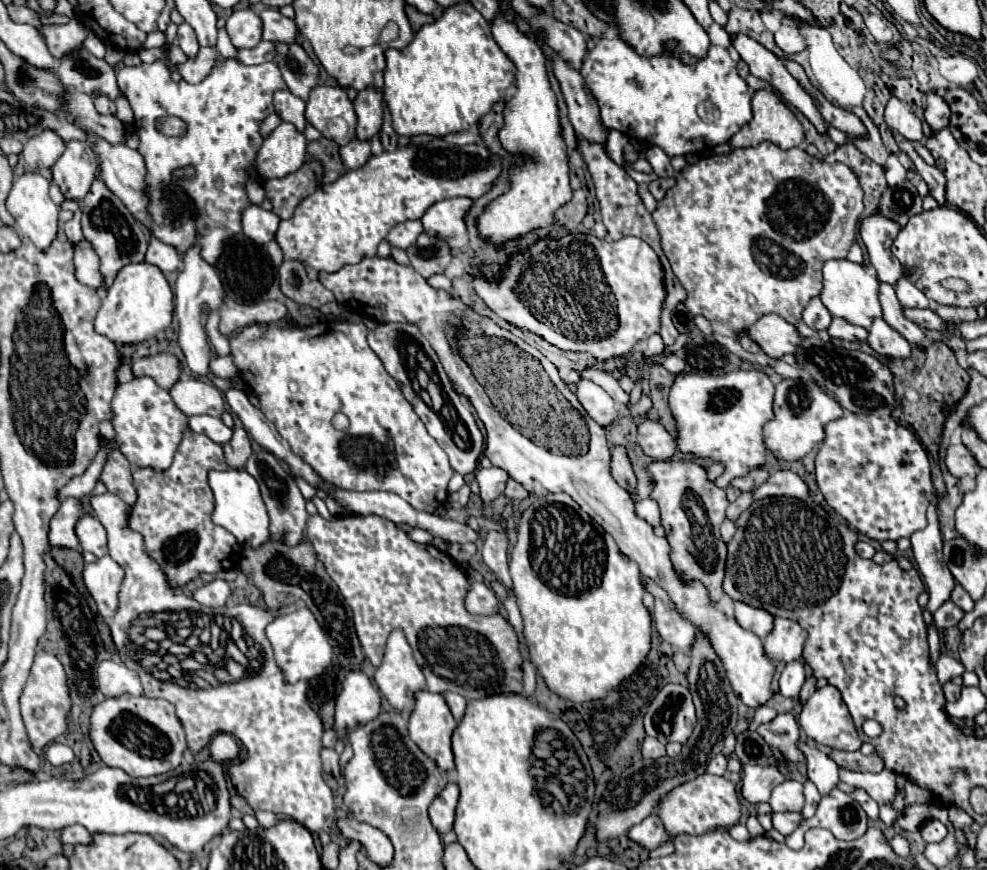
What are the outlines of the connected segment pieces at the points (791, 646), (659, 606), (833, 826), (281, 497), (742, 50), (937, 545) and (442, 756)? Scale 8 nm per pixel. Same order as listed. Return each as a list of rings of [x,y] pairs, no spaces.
[[[775,618],[775,626],[771,634],[763,640],[763,646],[771,660],[793,662],[801,658],[805,640],[807,632],[803,632],[799,622],[789,618]]]
[[[647,580],[645,588],[655,596],[653,618],[661,638],[675,648],[689,650],[695,634],[695,626],[691,624],[691,620],[683,620],[683,616],[679,616],[675,604],[671,604],[671,598],[667,596],[667,592],[663,592],[663,588],[659,588],[659,584],[655,584],[655,580]]]
[[[833,788],[821,798],[815,816],[805,824],[827,828],[839,840],[855,840],[867,830],[867,814],[849,794]]]
[[[259,450],[255,456],[257,460],[247,460],[245,468],[259,482],[261,496],[267,504],[267,510],[271,516],[271,540],[285,540],[287,544],[295,546],[297,542],[301,542],[305,526],[307,526],[307,518],[309,518],[305,510],[305,498],[299,492],[297,484],[293,482],[293,476],[281,464],[281,460],[275,460],[275,456],[271,456],[271,452],[267,450]]]
[[[735,34],[731,38],[731,48],[739,52],[739,56],[749,64],[753,76],[767,80],[785,98],[785,102],[799,108],[815,124],[815,128],[821,134],[825,134],[825,120],[817,112],[811,96],[787,72],[783,62],[773,52],[769,52],[765,46],[761,46],[757,40],[749,38],[747,34]]]
[[[937,506],[927,508],[927,528],[917,530],[911,536],[911,548],[915,554],[917,568],[923,576],[929,594],[929,612],[935,610],[949,600],[949,594],[955,586],[955,578],[951,576],[947,564],[943,564],[943,538],[937,516]]]
[[[429,690],[415,692],[415,708],[409,714],[409,734],[445,772],[455,766],[451,752],[451,732],[455,728],[457,722],[441,694]]]

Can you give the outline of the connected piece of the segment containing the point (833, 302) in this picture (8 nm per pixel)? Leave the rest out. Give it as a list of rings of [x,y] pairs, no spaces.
[[[847,258],[829,260],[823,266],[823,292],[819,298],[825,304],[825,308],[831,312],[831,316],[841,316],[851,324],[857,324],[869,330],[873,318],[881,316],[877,288],[879,288],[879,280],[869,276],[861,264],[851,262]]]

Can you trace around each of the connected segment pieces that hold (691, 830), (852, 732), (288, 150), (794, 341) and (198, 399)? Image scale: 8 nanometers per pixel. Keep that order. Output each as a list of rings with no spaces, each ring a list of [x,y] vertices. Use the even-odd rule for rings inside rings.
[[[701,774],[691,782],[681,784],[671,790],[669,796],[657,806],[657,814],[661,816],[667,832],[677,834],[703,834],[715,828],[731,828],[741,818],[741,802],[737,794],[737,786],[725,776]]]
[[[825,684],[823,688],[815,690],[815,694],[805,702],[803,712],[797,722],[805,730],[805,734],[809,738],[813,738],[817,744],[823,744],[823,746],[829,746],[835,750],[849,750],[849,752],[861,748],[861,740],[857,736],[857,730],[855,730],[849,710],[847,710],[847,704],[843,704],[839,690],[831,688],[831,684]]]
[[[281,122],[257,152],[255,170],[261,178],[283,178],[305,162],[307,138],[291,122]]]
[[[775,314],[759,318],[751,328],[747,328],[747,332],[771,358],[783,358],[785,354],[795,354],[799,352],[799,344],[803,344],[799,330],[793,324],[787,324],[783,316]]]
[[[181,378],[169,390],[173,402],[179,406],[181,412],[187,416],[195,414],[209,414],[221,416],[225,412],[225,400],[219,388],[199,378]]]

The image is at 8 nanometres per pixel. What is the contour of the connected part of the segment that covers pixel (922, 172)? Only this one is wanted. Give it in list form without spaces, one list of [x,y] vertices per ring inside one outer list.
[[[897,138],[897,144],[899,144],[899,148],[913,160],[915,170],[917,170],[919,176],[927,182],[931,196],[939,202],[939,206],[943,206],[943,204],[945,204],[945,176],[943,176],[935,166],[925,164],[925,160],[915,152],[915,148],[913,148],[913,144],[911,144],[909,140]]]

